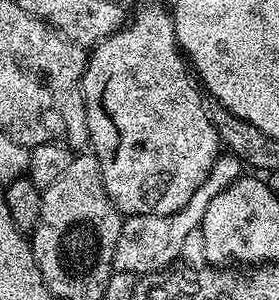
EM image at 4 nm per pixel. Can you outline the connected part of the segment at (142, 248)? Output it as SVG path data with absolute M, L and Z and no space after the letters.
M221 154L215 159L213 170L207 175L205 182L197 186L197 194L193 194L193 198L189 198L189 202L181 210L164 216L141 214L126 217L121 226L121 238L117 238L117 248L113 250L112 269L116 272L132 272L136 278L170 269L171 263L182 254L191 232L200 231L209 202L213 202L213 198L217 198L221 190L229 187L234 180L238 180L244 172L245 166L237 157Z

